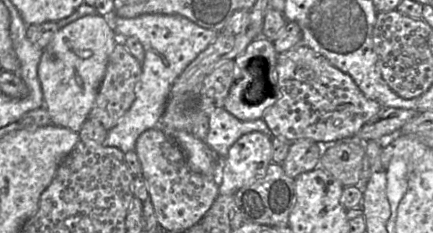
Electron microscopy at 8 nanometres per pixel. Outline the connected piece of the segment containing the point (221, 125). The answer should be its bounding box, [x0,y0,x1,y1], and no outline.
[205,108,273,158]

